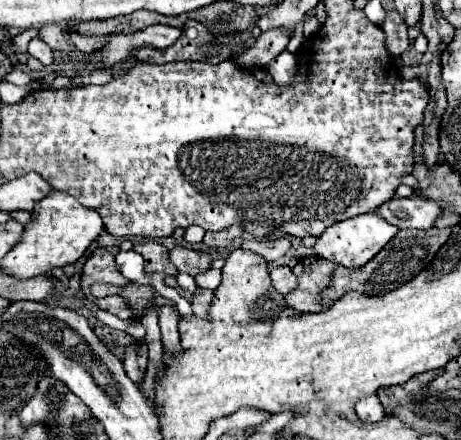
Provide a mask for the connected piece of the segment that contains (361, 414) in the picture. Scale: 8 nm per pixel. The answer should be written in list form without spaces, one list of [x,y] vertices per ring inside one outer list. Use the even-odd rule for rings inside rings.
[[[376,394],[358,400],[356,402],[356,414],[364,422],[378,422],[378,420],[382,420],[386,416],[384,406],[382,406],[382,402],[380,402],[380,398]]]

